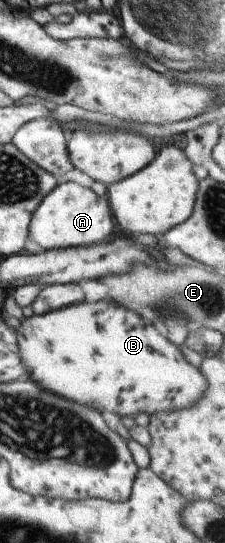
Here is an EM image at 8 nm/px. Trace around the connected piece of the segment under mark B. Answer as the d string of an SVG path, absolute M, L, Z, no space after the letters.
M98 301L92 305L80 303L43 315L34 314L30 318L24 317L21 322L17 339L21 361L29 372L26 378L38 381L44 389L70 401L96 407L96 411L108 410L122 417L142 412L152 416L157 412L172 411L176 407L179 410L194 401L206 385L199 368L188 363L180 349L158 327L146 325L138 315L128 313L122 307L114 307L108 301Z

